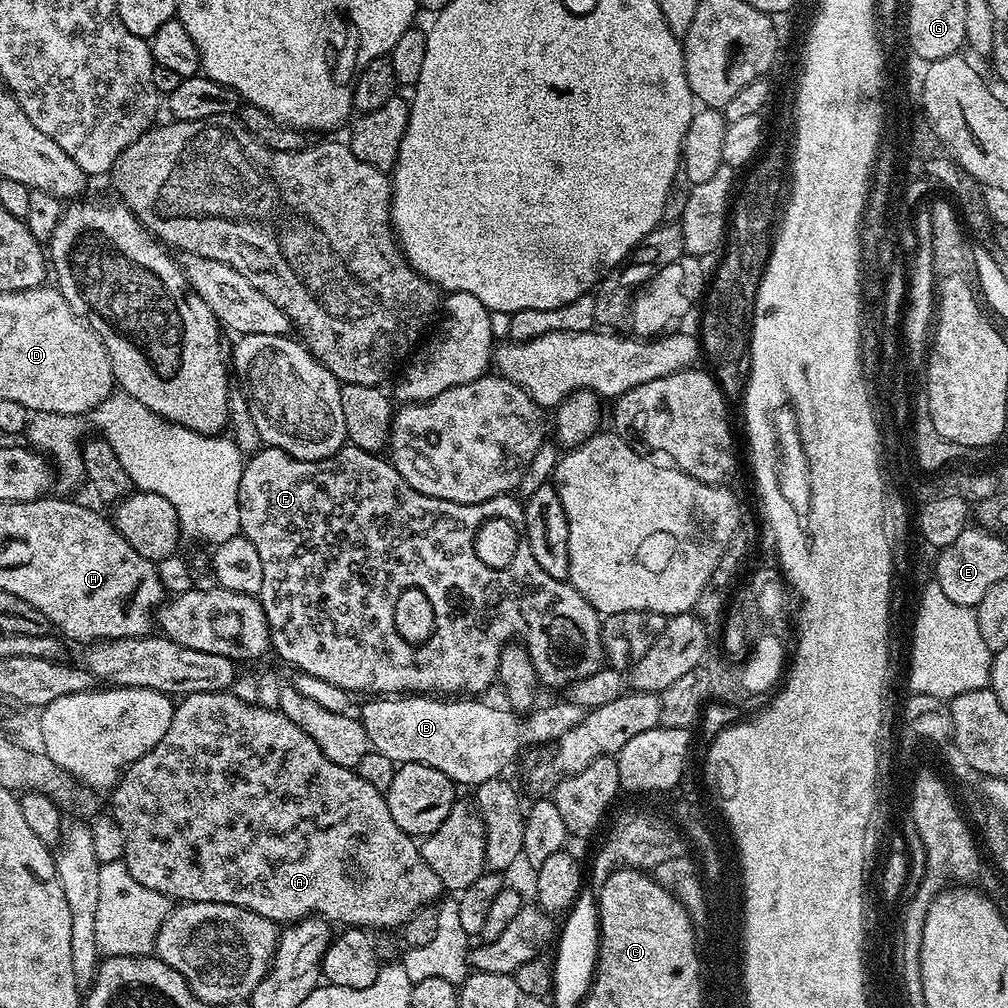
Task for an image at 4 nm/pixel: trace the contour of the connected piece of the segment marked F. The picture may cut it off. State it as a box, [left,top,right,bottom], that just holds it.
[240,446,605,696]

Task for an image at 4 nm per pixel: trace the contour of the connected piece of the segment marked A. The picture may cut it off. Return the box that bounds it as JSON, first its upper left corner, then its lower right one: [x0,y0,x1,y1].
[111,690,445,930]

